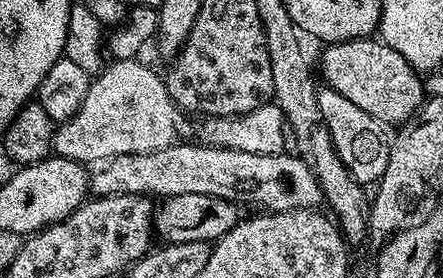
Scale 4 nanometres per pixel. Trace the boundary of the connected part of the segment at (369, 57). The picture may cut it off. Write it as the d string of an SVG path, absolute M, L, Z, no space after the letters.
M378 37L349 39L343 43L332 43L322 55L322 75L325 86L336 89L336 93L348 97L352 105L364 109L383 125L401 125L418 112L424 102L422 95L423 76Z

